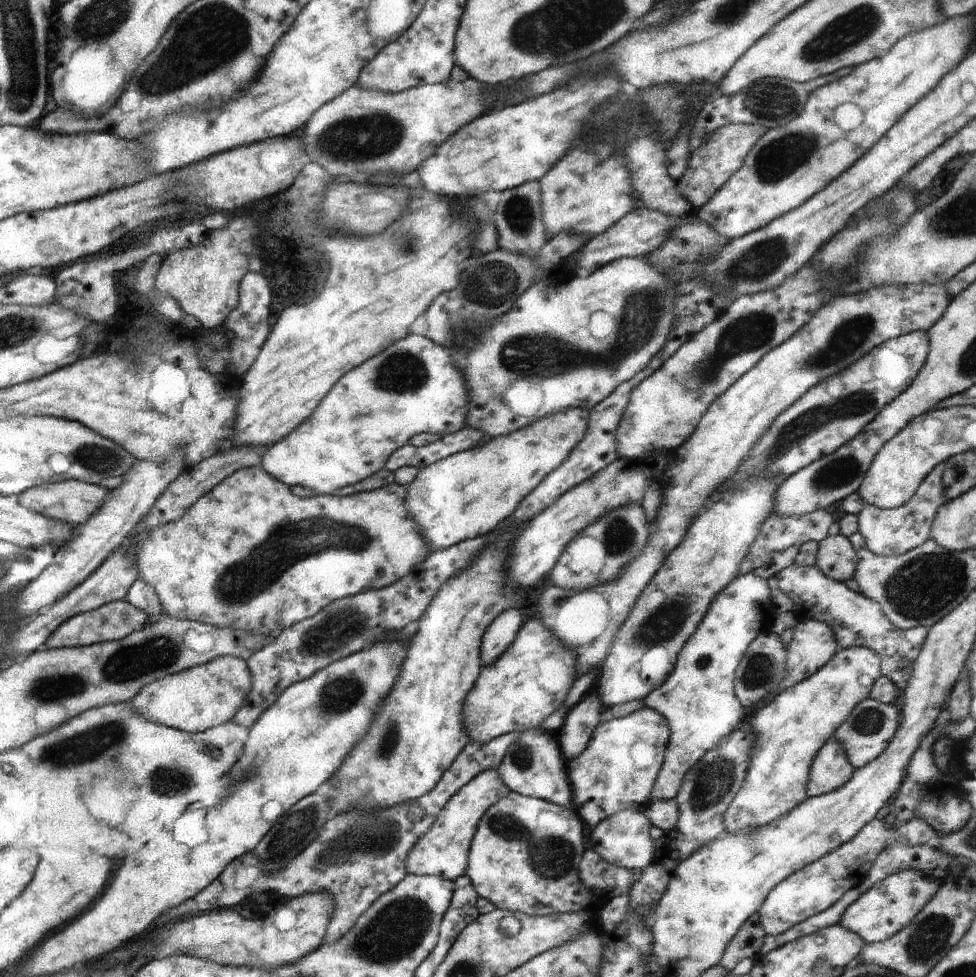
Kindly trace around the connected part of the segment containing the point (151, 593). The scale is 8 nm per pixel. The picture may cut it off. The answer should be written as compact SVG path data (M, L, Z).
M138 578L130 586L123 601L144 612L150 624L158 621L165 614L165 609L162 607L162 602L160 602L156 590L148 582L144 582L142 578Z

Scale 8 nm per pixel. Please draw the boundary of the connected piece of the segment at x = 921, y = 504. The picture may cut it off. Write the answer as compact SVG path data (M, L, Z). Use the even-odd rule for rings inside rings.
M946 462L938 464L922 480L922 484L912 498L894 509L880 509L873 505L864 504L862 510L857 515L858 532L864 538L866 548L876 556L900 556L924 544L926 540L931 539L931 528L938 508L942 504L949 502L944 493L942 484L943 471Z

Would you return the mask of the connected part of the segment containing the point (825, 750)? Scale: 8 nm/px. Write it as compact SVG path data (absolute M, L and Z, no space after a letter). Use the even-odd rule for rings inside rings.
M832 738L820 748L809 771L807 797L821 796L841 788L854 773L840 740Z

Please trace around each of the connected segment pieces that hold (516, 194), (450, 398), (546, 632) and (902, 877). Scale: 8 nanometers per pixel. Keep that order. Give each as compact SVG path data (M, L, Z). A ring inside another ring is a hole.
M529 181L502 191L496 213L491 218L498 230L498 247L502 250L532 256L538 254L540 248L550 240L542 220L541 186L538 181Z
M410 334L396 340L383 352L378 352L360 367L348 372L348 376L344 376L344 380L340 380L328 396L324 396L324 404L320 404L311 416L314 418L314 442L310 440L310 432L304 432L304 428L295 430L287 438L270 446L270 450L262 456L259 467L289 488L298 486L312 490L314 495L335 495L337 491L361 483L384 469L388 458L413 436L430 433L444 437L465 427L470 400L464 376L450 352L430 338Z
M528 620L524 622L518 635L510 647L488 666L480 668L480 675L472 690L464 698L462 706L462 724L466 736L470 742L480 744L488 743L500 736L512 732L528 731L530 728L539 728L540 724L552 712L556 712L562 702L566 700L574 680L578 678L576 669L575 654L571 649L566 648L554 634L541 623L541 620Z
M914 868L894 872L891 876L876 882L872 888L850 904L839 924L856 932L864 943L887 940L897 934L900 928L910 924L912 918L938 893L941 883L937 879L938 874L924 876L924 872L918 872Z

